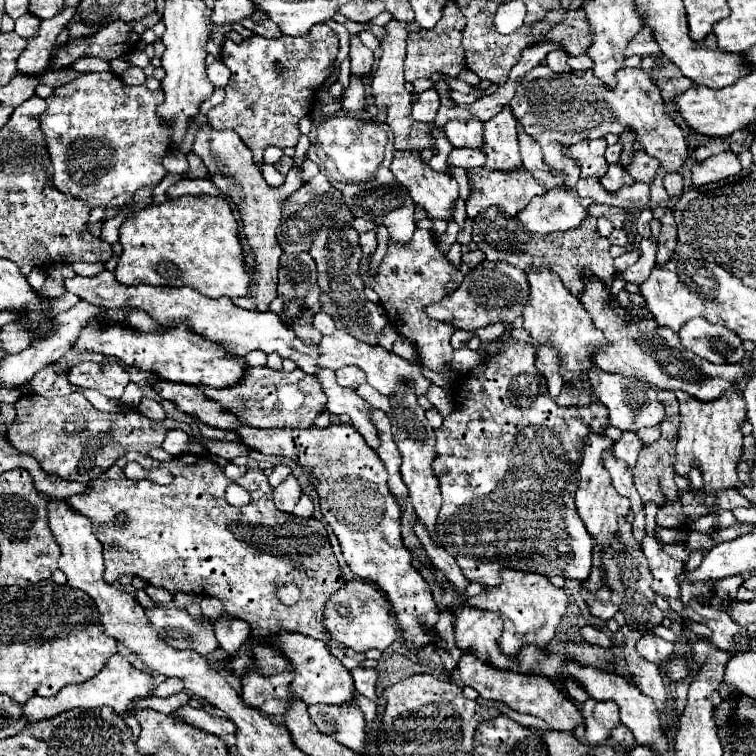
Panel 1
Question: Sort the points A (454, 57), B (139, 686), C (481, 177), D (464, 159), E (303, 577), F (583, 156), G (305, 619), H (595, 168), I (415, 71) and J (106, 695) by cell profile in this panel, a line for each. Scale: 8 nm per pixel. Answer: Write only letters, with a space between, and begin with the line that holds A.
A I
B J
C
D
E G
F H

